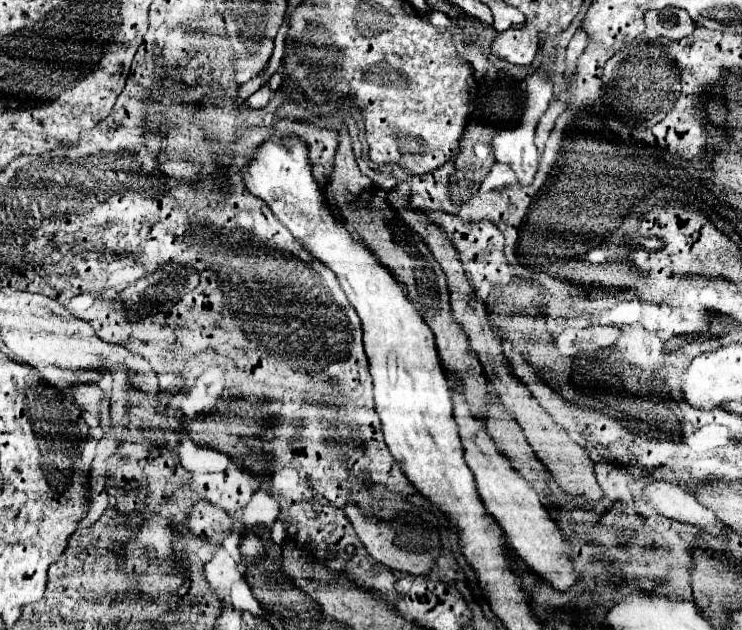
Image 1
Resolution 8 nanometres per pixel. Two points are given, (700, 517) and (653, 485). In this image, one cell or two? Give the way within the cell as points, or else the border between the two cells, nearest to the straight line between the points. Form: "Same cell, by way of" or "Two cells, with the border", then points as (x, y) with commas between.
Same cell, by way of (673, 507)

